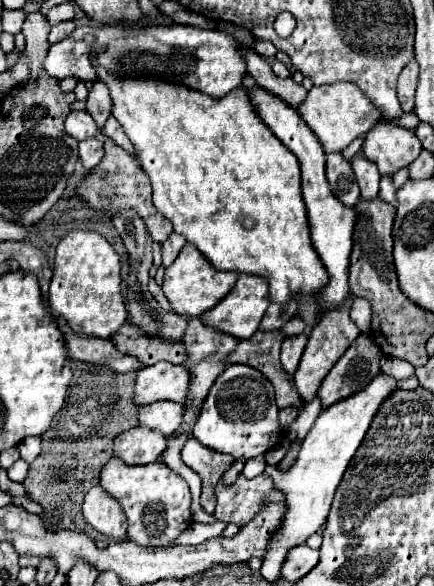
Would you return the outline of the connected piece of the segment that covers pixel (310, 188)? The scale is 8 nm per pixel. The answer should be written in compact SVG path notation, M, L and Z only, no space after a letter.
M260 86L248 88L248 96L252 96L252 106L256 108L258 118L272 130L272 134L298 158L300 168L302 168L302 194L304 194L304 202L308 208L308 220L310 220L310 234L314 240L314 248L318 250L324 266L328 268L328 288L324 288L324 310L334 308L336 304L342 304L348 294L348 258L350 258L350 250L352 250L352 228L354 228L354 218L356 218L356 210L348 208L344 204L340 204L326 182L324 176L324 166L326 166L326 154L322 150L322 144L316 140L314 132L304 124L304 120L300 120L298 112L286 104L284 100L280 100L278 96L266 92Z

